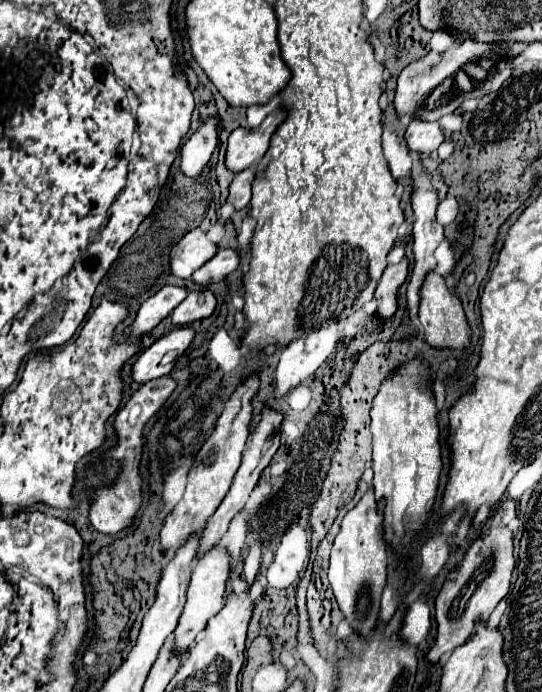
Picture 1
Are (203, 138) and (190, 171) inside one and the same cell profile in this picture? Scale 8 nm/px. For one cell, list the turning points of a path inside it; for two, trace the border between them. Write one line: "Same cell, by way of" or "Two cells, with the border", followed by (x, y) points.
Same cell, by way of (192, 153)

